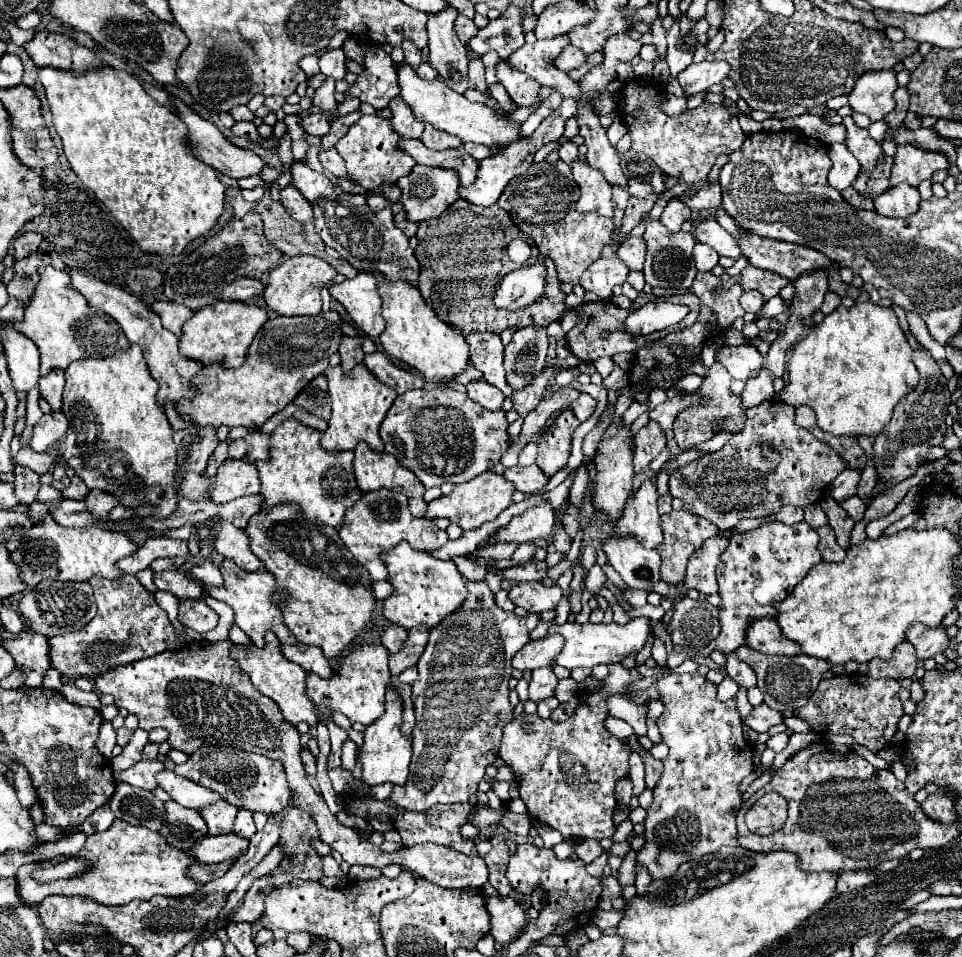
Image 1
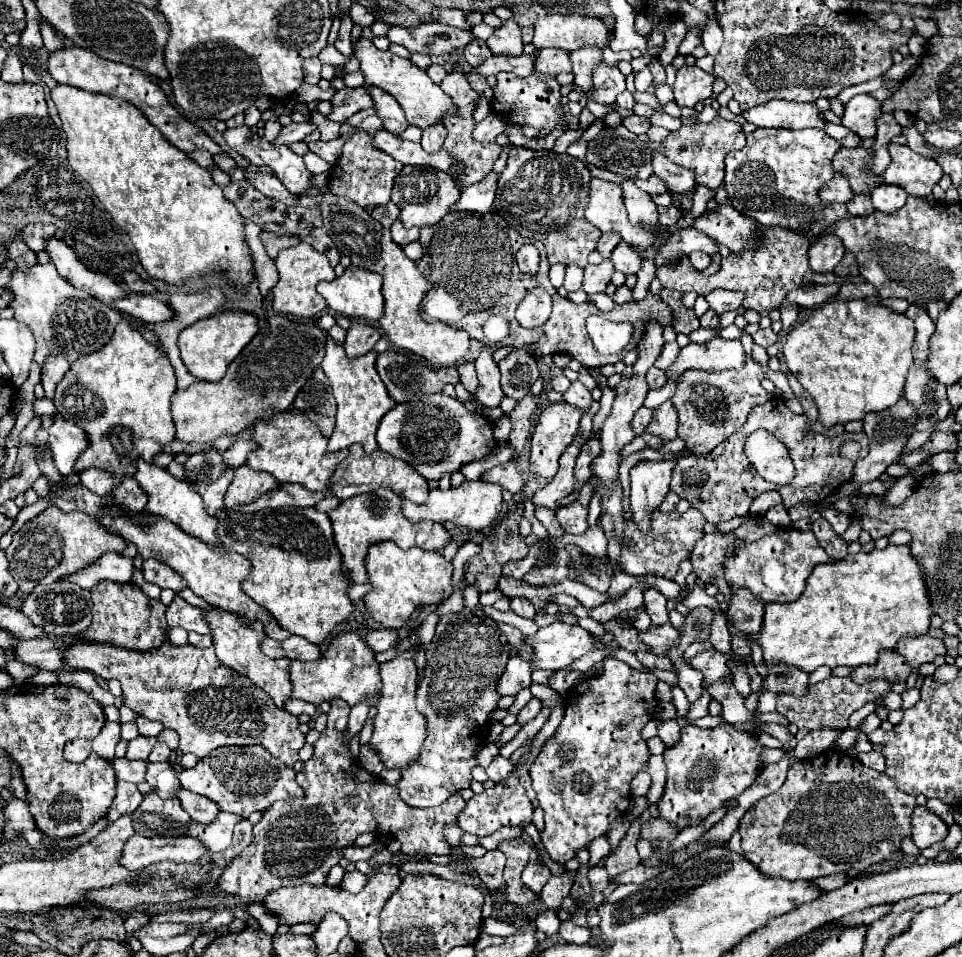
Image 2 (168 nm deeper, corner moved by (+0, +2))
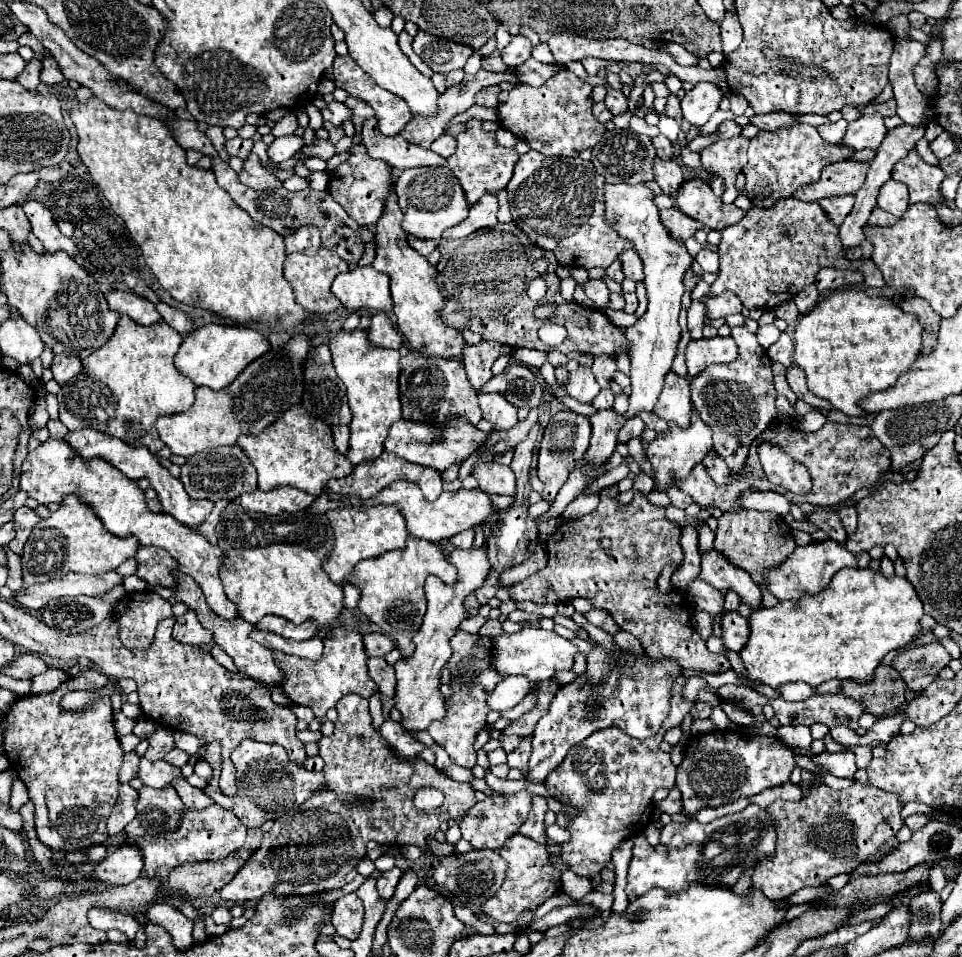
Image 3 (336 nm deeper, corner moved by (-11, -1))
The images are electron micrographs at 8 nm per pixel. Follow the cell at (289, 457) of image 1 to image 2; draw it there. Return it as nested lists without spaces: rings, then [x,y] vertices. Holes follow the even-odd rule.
[[[276,413],[270,421],[256,421],[252,425],[252,441],[258,445],[258,449],[248,453],[248,467],[252,467],[254,471],[266,471],[282,483],[300,483],[310,491],[324,491],[326,497],[316,505],[318,511],[326,513],[338,507],[340,501],[332,495],[330,477],[336,465],[346,459],[348,449],[330,453],[326,449],[328,439],[304,413]]]

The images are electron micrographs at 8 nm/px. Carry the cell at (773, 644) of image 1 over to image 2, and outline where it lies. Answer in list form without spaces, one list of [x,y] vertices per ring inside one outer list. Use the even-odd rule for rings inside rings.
[[[732,591],[730,597],[730,609],[728,609],[728,623],[734,625],[742,633],[758,633],[762,627],[762,617],[764,617],[764,603],[756,599],[750,591]]]

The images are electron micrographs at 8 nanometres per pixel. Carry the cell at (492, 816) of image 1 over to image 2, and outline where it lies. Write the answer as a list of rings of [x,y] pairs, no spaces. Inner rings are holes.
[[[514,769],[502,783],[494,785],[492,789],[486,789],[480,795],[474,795],[470,801],[466,801],[466,807],[460,811],[460,815],[456,819],[458,819],[458,827],[464,833],[472,833],[476,837],[486,837],[506,825],[522,825],[522,827],[530,825],[532,813],[534,813],[534,807],[526,795],[526,789],[520,787],[520,777],[518,777],[518,771]]]

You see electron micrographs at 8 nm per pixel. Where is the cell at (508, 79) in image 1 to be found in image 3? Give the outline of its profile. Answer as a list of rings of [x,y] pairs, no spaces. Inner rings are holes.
[[[563,70],[547,84],[533,88],[529,84],[517,84],[499,94],[499,122],[505,130],[517,138],[529,142],[529,146],[545,156],[579,156],[585,148],[593,148],[605,134],[605,126],[591,114],[591,84],[579,80],[573,72]]]

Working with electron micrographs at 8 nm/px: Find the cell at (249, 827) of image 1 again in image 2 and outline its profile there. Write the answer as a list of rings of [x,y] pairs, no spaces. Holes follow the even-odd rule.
[[[220,811],[216,815],[216,819],[212,823],[208,823],[208,825],[190,821],[188,831],[184,831],[184,835],[194,837],[194,839],[200,839],[204,843],[204,847],[208,847],[210,853],[220,853],[220,851],[224,851],[224,849],[230,847],[232,829],[234,829],[234,825],[238,821],[242,821],[242,817]]]

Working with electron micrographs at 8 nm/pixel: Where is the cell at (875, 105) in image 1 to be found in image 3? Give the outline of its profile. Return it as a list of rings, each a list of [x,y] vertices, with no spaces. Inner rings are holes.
[[[877,112],[875,114],[863,114],[855,122],[849,122],[843,144],[851,146],[855,150],[861,150],[861,148],[877,150],[885,138],[885,134],[887,134],[887,128],[883,124],[881,114],[877,114]]]

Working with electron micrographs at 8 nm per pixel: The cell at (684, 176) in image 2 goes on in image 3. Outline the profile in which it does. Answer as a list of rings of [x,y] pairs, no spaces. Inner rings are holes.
[[[659,134],[657,138],[653,138],[653,146],[655,146],[657,156],[659,156],[661,160],[673,160],[673,146],[671,146],[671,142],[669,142],[667,136]]]

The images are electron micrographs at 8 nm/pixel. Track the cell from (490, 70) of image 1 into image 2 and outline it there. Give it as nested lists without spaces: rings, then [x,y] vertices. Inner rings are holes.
[[[472,39],[472,43],[468,43],[468,47],[464,47],[464,59],[466,59],[466,63],[472,65],[472,67],[480,65],[480,63],[486,61],[490,55],[492,55],[492,51],[488,49],[486,41],[480,41],[480,39]]]

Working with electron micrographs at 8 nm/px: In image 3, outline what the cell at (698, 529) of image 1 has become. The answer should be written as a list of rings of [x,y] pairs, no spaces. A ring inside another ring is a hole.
[[[617,486],[605,488],[601,492],[599,506],[579,518],[563,522],[555,534],[547,540],[549,562],[543,570],[535,572],[527,580],[519,582],[511,590],[511,598],[531,600],[535,604],[565,602],[577,596],[589,598],[595,608],[607,610],[621,630],[631,632],[643,646],[649,658],[673,660],[681,668],[701,670],[705,674],[721,674],[731,668],[723,654],[713,654],[707,650],[705,642],[697,632],[693,632],[691,617],[694,610],[688,603],[688,614],[684,612],[684,593],[657,593],[657,576],[667,564],[683,562],[683,548],[679,538],[683,528],[665,516],[665,508],[651,504],[647,494],[635,494],[629,504],[617,504],[613,496]],[[609,538],[611,546],[601,548],[599,540]],[[681,607],[680,614],[676,609]]]

